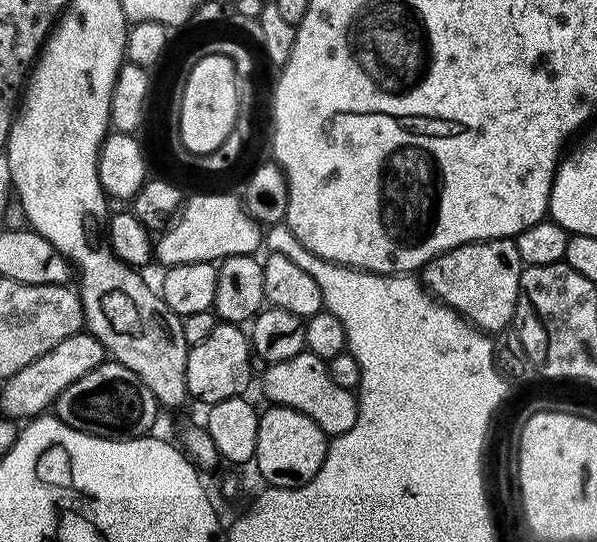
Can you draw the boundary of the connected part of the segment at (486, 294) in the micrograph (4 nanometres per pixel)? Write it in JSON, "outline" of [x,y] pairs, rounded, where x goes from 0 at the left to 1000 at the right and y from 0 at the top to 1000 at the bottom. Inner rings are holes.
{"outline":[[[859,441],[799,443],[724,476],[705,494],[704,515],[729,554],[739,554],[796,605],[816,616],[841,616],[861,587],[876,493]]]}

